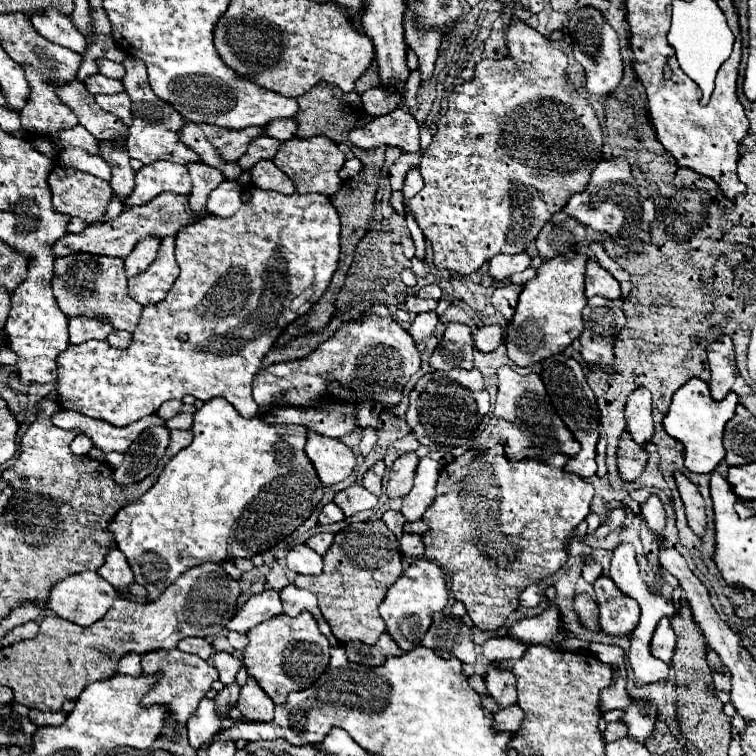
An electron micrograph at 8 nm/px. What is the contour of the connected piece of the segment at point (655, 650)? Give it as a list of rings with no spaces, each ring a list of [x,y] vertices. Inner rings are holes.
[[[664,617],[660,619],[656,633],[652,637],[652,655],[662,659],[664,663],[670,663],[674,655],[674,647],[676,647],[676,633],[670,627],[670,619]]]

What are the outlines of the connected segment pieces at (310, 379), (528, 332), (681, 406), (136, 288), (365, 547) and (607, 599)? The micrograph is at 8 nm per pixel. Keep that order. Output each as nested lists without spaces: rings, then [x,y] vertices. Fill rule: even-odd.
[[[374,301],[358,319],[346,321],[340,329],[324,341],[312,355],[288,363],[272,363],[268,369],[260,369],[254,377],[252,397],[260,407],[268,407],[280,391],[290,391],[286,405],[314,405],[326,391],[330,381],[340,381],[346,389],[352,389],[352,397],[362,399],[370,395],[380,405],[394,407],[402,399],[402,391],[408,379],[420,369],[420,353],[406,329],[390,315],[388,307]]]
[[[566,253],[544,261],[538,267],[534,279],[526,281],[516,305],[516,313],[508,323],[508,357],[520,365],[528,367],[550,355],[564,351],[584,329],[582,309],[586,305],[584,295],[584,267],[588,257],[584,253]]]
[[[698,377],[686,381],[672,397],[670,409],[662,423],[666,433],[684,445],[684,465],[692,473],[712,473],[716,465],[724,459],[726,451],[722,445],[722,433],[724,433],[724,425],[734,417],[736,405],[738,405],[736,393],[728,393],[722,401],[716,401],[710,395],[708,383]]]
[[[168,237],[168,241],[162,241],[154,263],[144,273],[128,279],[130,297],[140,305],[162,301],[178,273],[180,269],[174,259],[174,237]]]
[[[382,521],[350,523],[334,535],[334,543],[324,555],[322,575],[298,575],[294,585],[312,591],[318,597],[318,607],[332,627],[340,643],[362,641],[374,645],[386,631],[378,605],[384,601],[388,587],[402,575],[402,557],[398,539]]]
[[[600,575],[594,581],[594,591],[600,607],[600,627],[610,635],[624,635],[636,627],[640,617],[640,605],[636,599],[624,595],[616,583]]]

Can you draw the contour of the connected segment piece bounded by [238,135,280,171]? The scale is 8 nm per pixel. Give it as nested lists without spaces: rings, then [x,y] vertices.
[[[260,135],[248,145],[248,151],[238,159],[238,165],[242,167],[242,171],[250,171],[252,165],[256,165],[258,161],[272,159],[276,155],[278,147],[280,147],[280,141],[266,137],[266,135]]]

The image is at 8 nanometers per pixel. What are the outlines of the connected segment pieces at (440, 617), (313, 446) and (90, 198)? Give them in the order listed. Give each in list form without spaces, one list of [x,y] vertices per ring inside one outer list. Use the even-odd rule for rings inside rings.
[[[436,613],[428,633],[422,639],[424,647],[430,647],[436,655],[448,659],[456,657],[462,663],[476,661],[476,645],[472,641],[470,627],[446,613]]]
[[[314,431],[308,433],[306,453],[324,485],[334,485],[346,479],[356,465],[356,455],[348,445],[344,445],[340,439],[324,437]]]
[[[56,163],[50,173],[50,189],[56,211],[70,217],[82,217],[88,223],[98,221],[104,215],[112,197],[108,181],[60,163]]]

